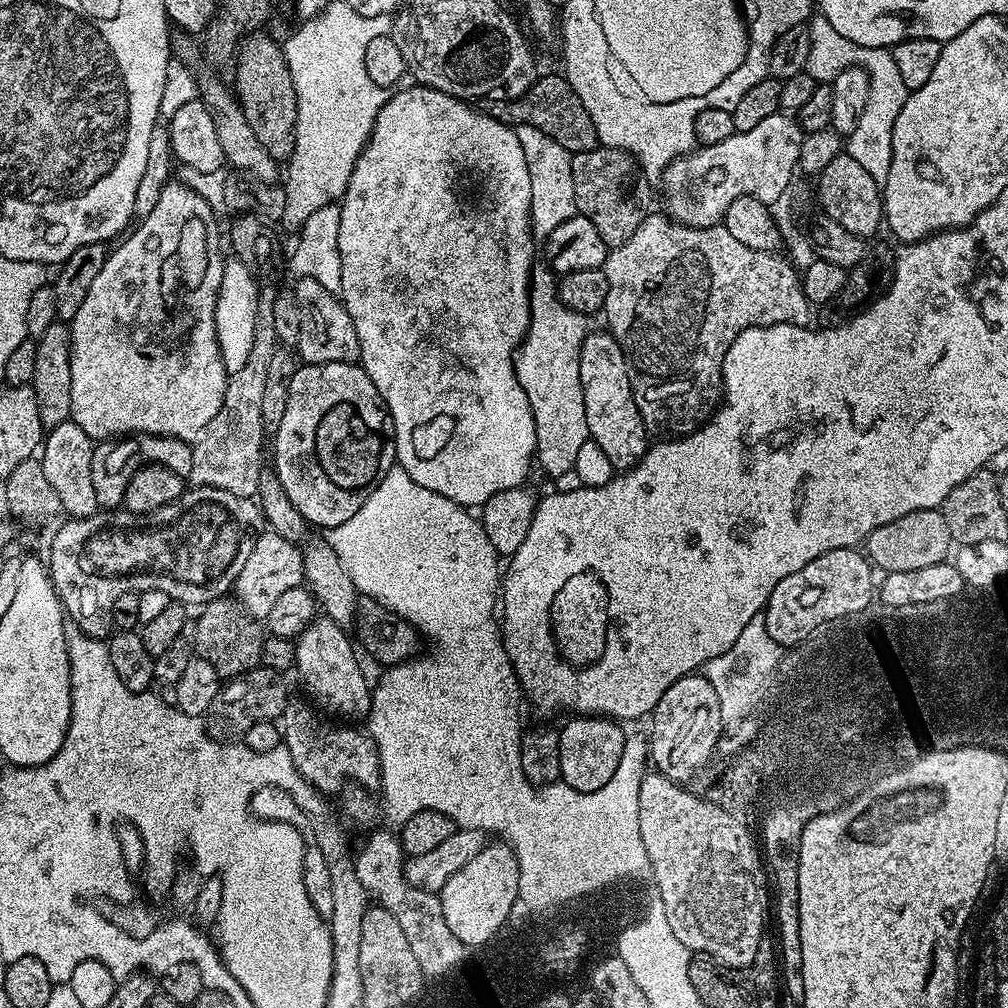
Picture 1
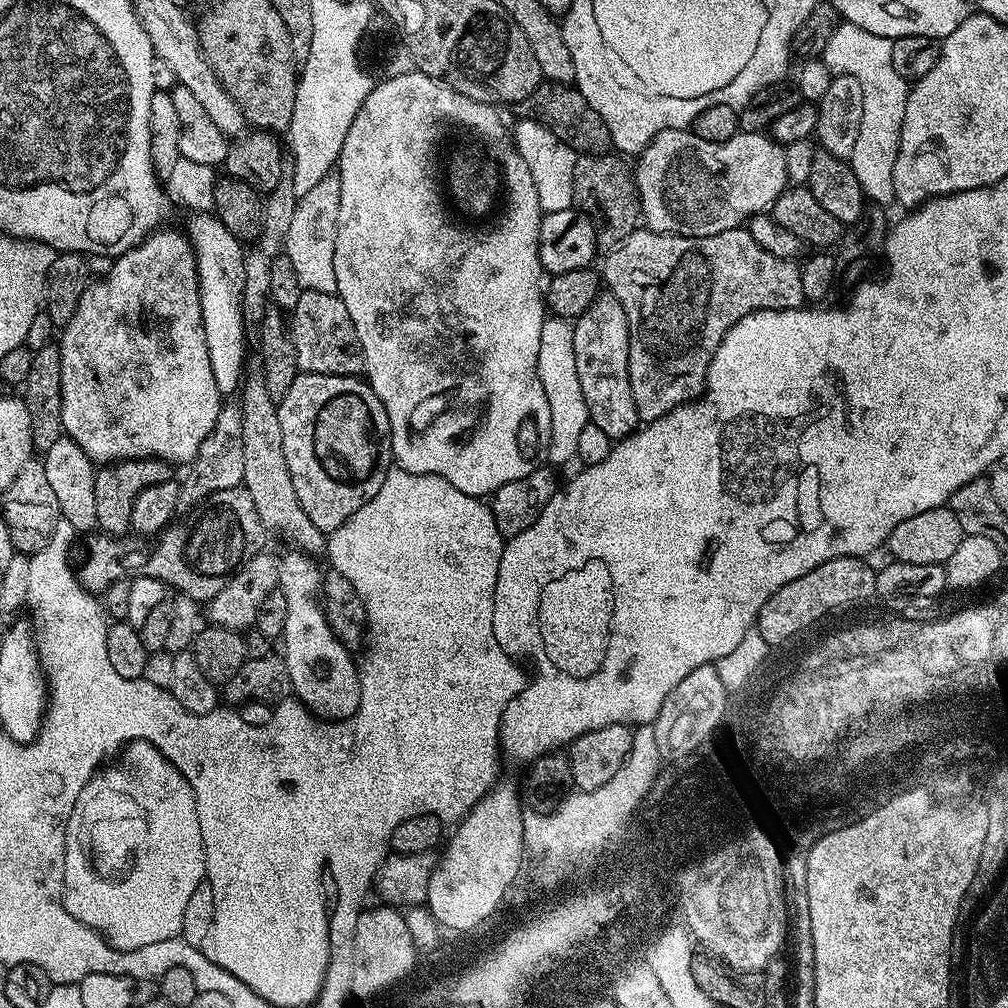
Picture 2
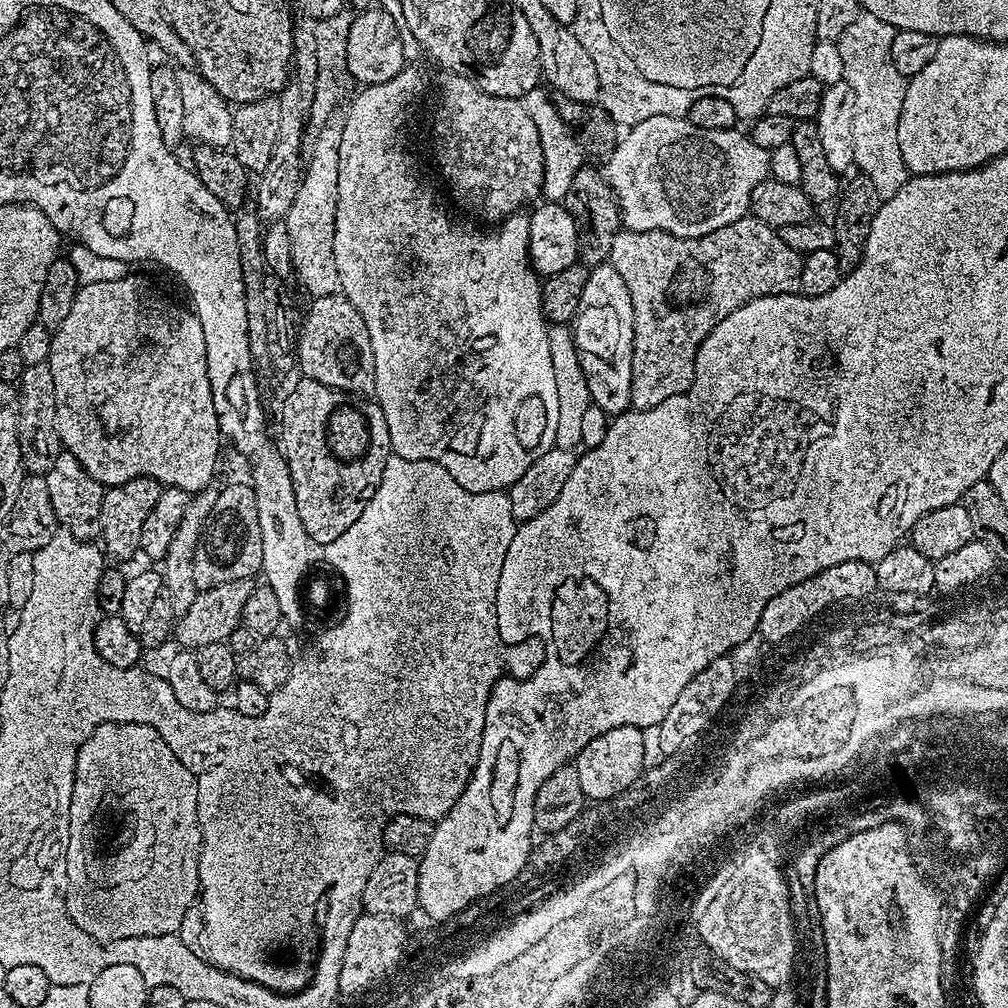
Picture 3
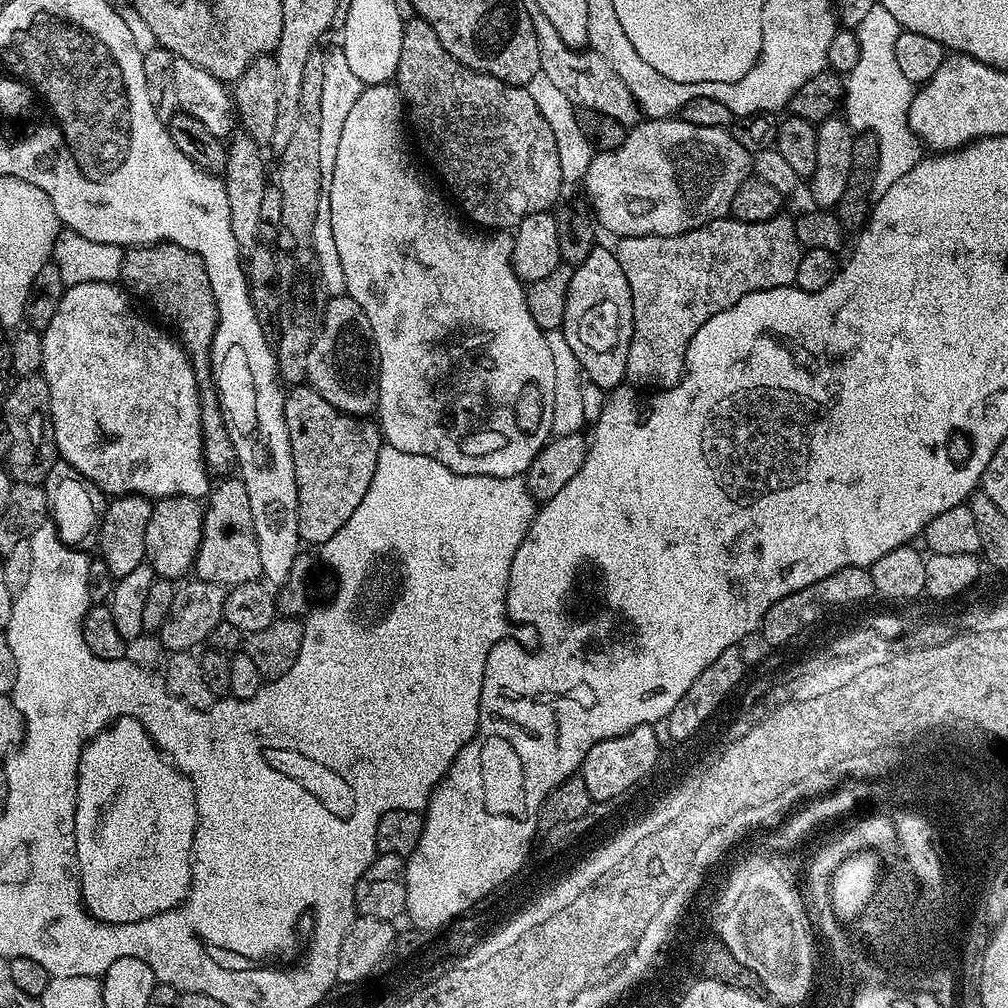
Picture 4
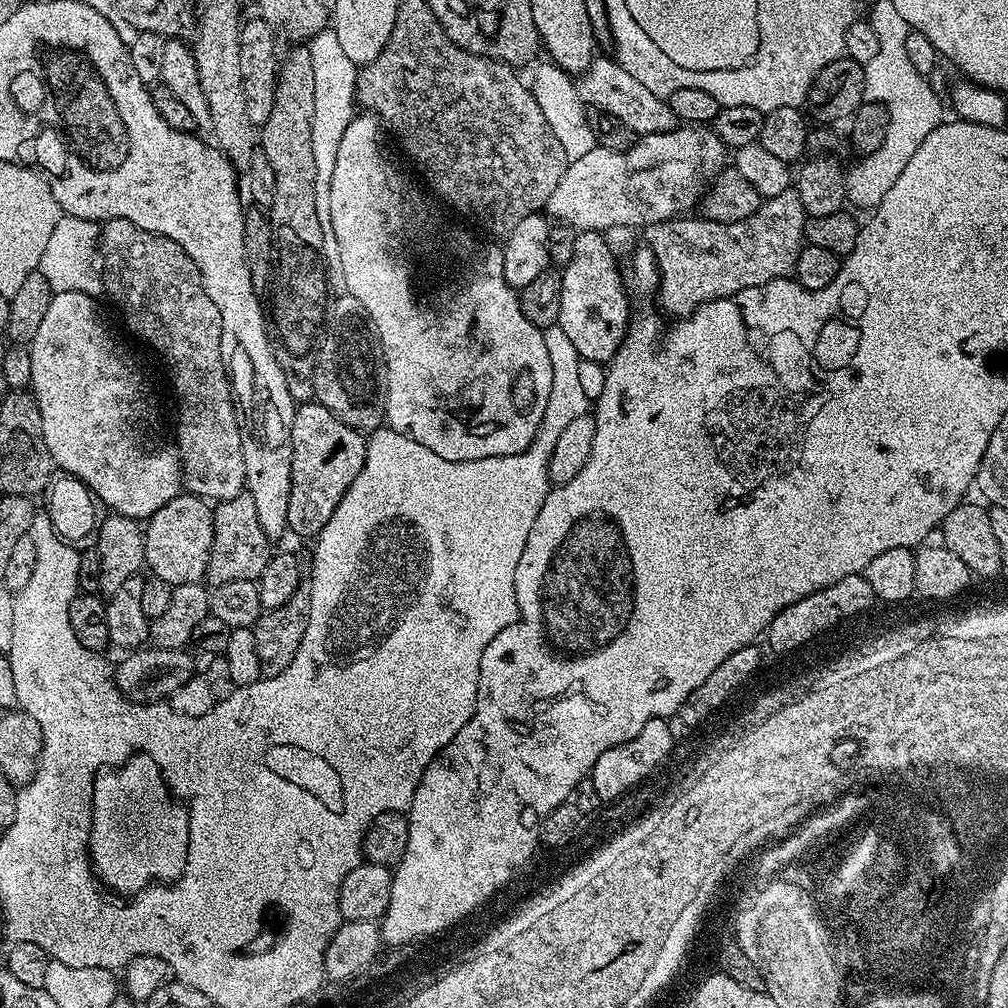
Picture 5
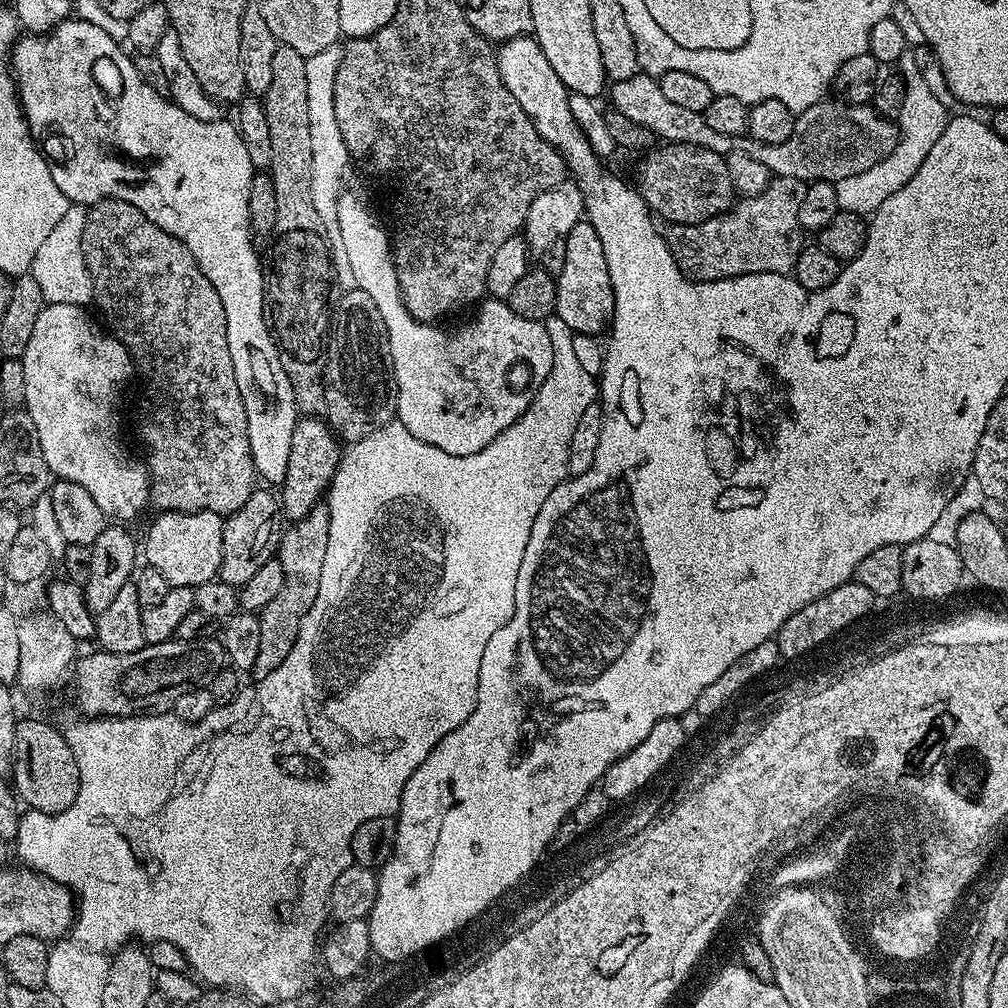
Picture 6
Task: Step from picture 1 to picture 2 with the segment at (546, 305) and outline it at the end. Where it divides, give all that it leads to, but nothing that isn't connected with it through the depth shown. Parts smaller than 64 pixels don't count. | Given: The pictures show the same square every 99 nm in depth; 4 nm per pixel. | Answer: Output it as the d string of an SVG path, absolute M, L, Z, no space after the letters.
M559 318L545 319L542 326L542 342L538 346L536 373L542 382L542 390L546 390L546 402L550 402L552 433L547 459L553 460L553 465L573 463L578 450L578 437L590 421L586 410L586 398L582 398L582 382L578 382L578 370L574 362L574 330L569 321Z

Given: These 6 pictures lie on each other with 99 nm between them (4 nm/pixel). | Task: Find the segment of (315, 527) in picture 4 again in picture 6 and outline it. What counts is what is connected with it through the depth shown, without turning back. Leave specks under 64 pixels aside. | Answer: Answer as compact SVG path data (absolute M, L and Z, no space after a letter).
M297 419L294 434L290 434L290 462L286 462L286 478L278 485L280 507L289 521L306 518L306 514L325 499L328 485L340 467L341 455L341 441L323 419Z

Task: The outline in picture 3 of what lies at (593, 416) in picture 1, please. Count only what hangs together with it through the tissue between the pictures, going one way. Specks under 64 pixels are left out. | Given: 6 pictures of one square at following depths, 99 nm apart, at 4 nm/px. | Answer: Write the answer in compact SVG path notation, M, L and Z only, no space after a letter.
M611 262L591 265L585 288L578 298L575 316L570 321L572 337L576 349L580 351L580 365L586 377L586 386L592 395L592 402L598 405L609 417L619 416L629 411L632 402L632 343L634 342L634 306L630 302L630 290L626 290L626 282L618 270L614 270Z

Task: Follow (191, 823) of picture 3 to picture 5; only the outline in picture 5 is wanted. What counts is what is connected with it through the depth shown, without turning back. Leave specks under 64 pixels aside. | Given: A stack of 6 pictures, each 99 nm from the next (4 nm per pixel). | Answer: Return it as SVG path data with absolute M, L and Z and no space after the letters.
M137 753L126 761L126 763L117 765L112 769L103 771L95 777L92 789L92 820L89 824L89 859L92 862L93 871L97 875L97 879L111 891L124 896L133 896L137 892L145 890L150 885L157 882L174 882L179 879L181 873L184 872L185 862L188 856L189 844L189 814L188 809L181 806L172 796L165 782L163 774L157 763L144 753Z

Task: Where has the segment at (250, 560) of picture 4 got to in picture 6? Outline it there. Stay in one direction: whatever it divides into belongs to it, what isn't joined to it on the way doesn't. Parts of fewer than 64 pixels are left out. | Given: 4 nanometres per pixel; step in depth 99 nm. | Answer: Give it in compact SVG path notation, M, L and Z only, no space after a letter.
M257 487L224 521L222 530L222 566L219 580L237 586L250 582L251 576L267 560L277 555L282 535L282 509L275 491L267 487Z

